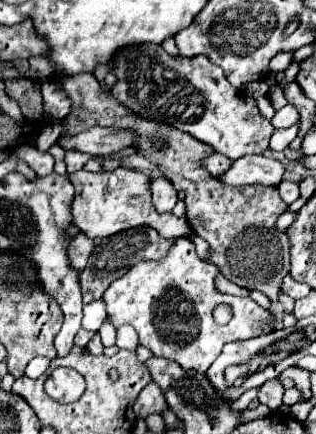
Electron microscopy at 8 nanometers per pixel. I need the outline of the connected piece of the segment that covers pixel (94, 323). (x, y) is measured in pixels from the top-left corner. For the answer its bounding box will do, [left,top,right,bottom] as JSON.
[83,301,105,331]

